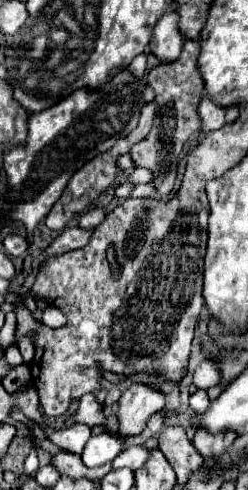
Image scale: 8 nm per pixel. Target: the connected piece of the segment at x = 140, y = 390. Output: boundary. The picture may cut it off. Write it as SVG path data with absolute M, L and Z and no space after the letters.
M134 384L118 400L118 436L136 436L146 428L152 414L164 408L166 396L150 386Z

